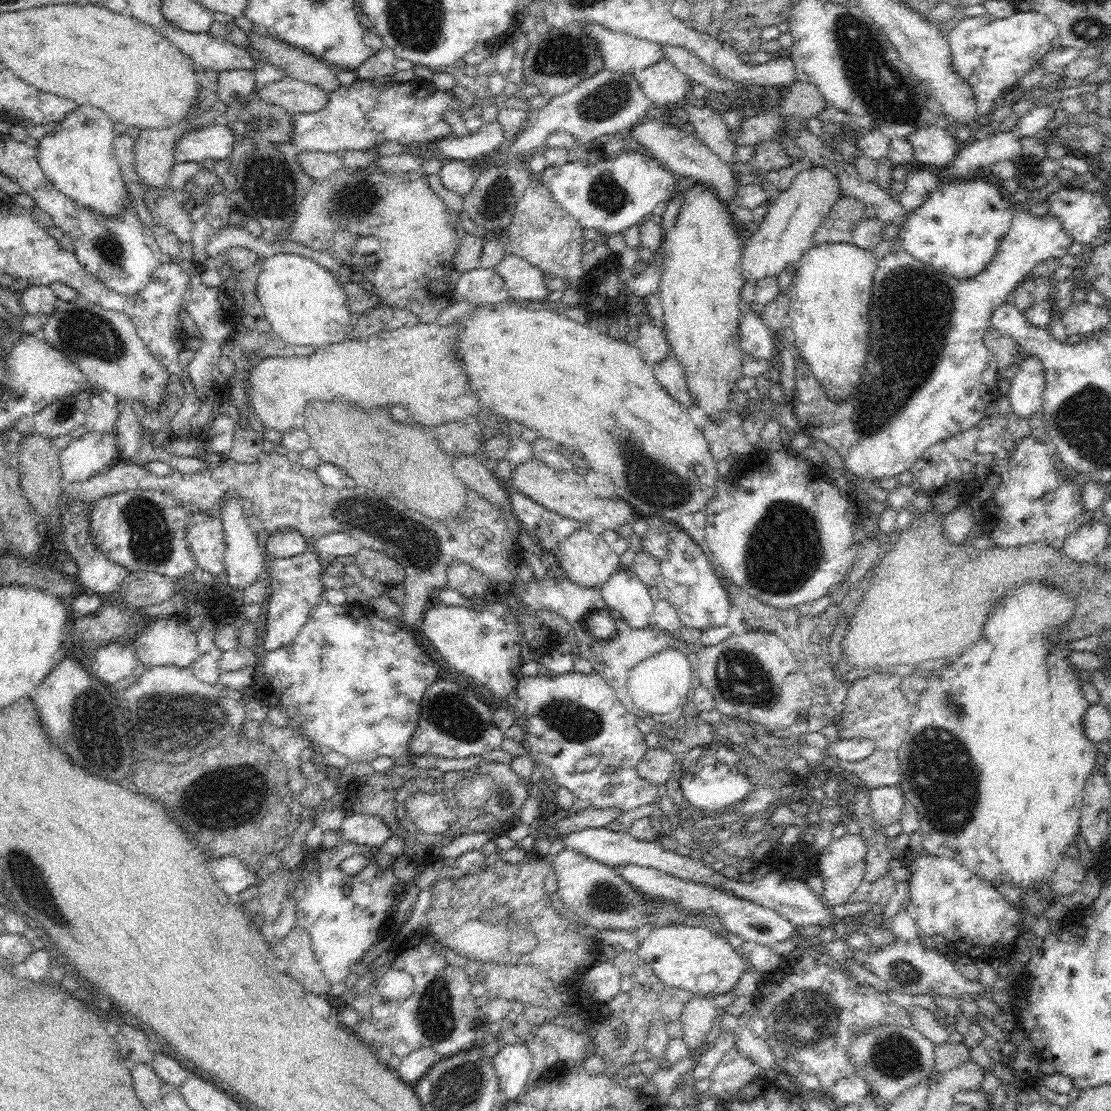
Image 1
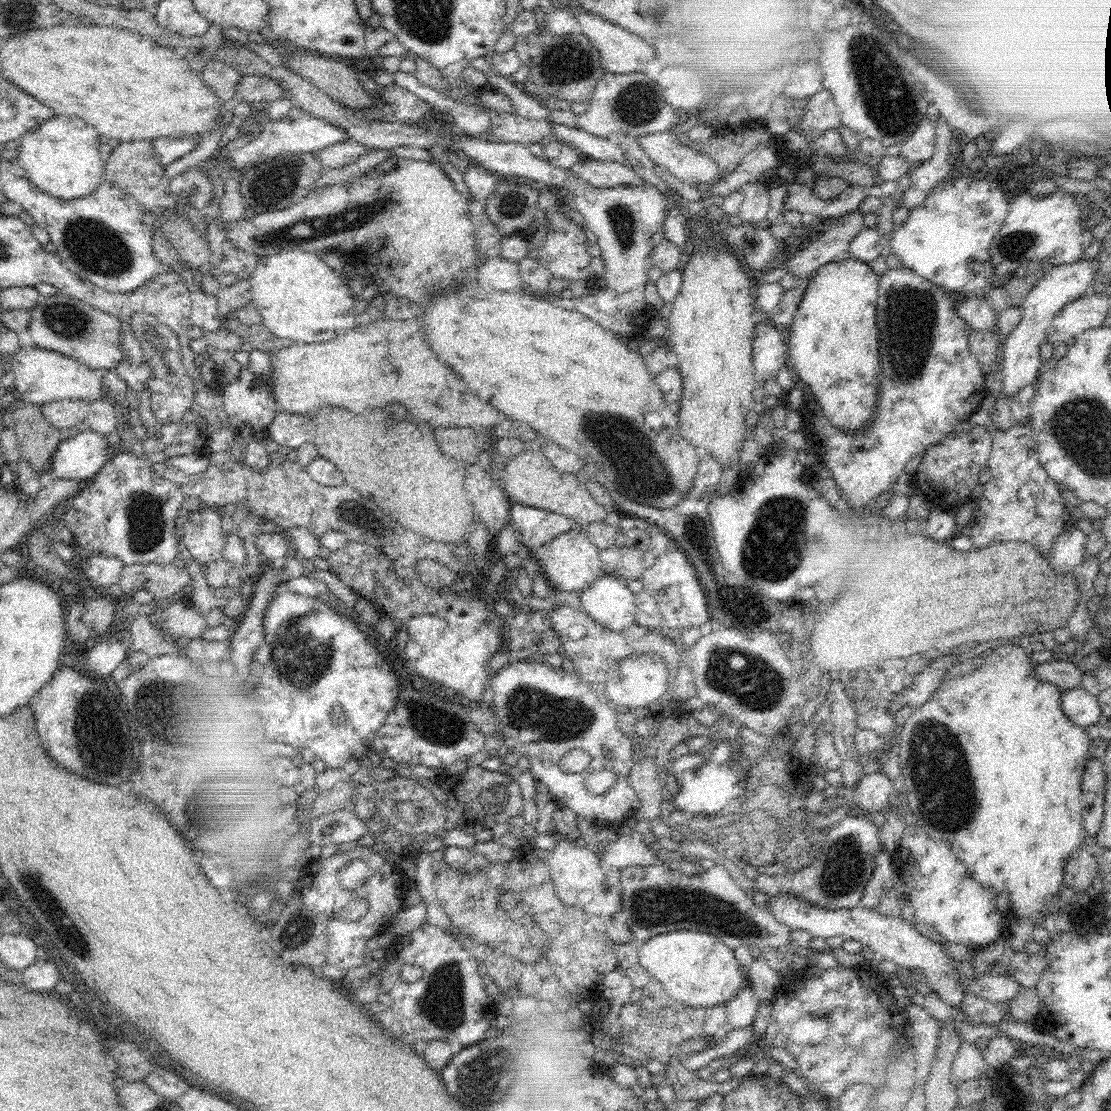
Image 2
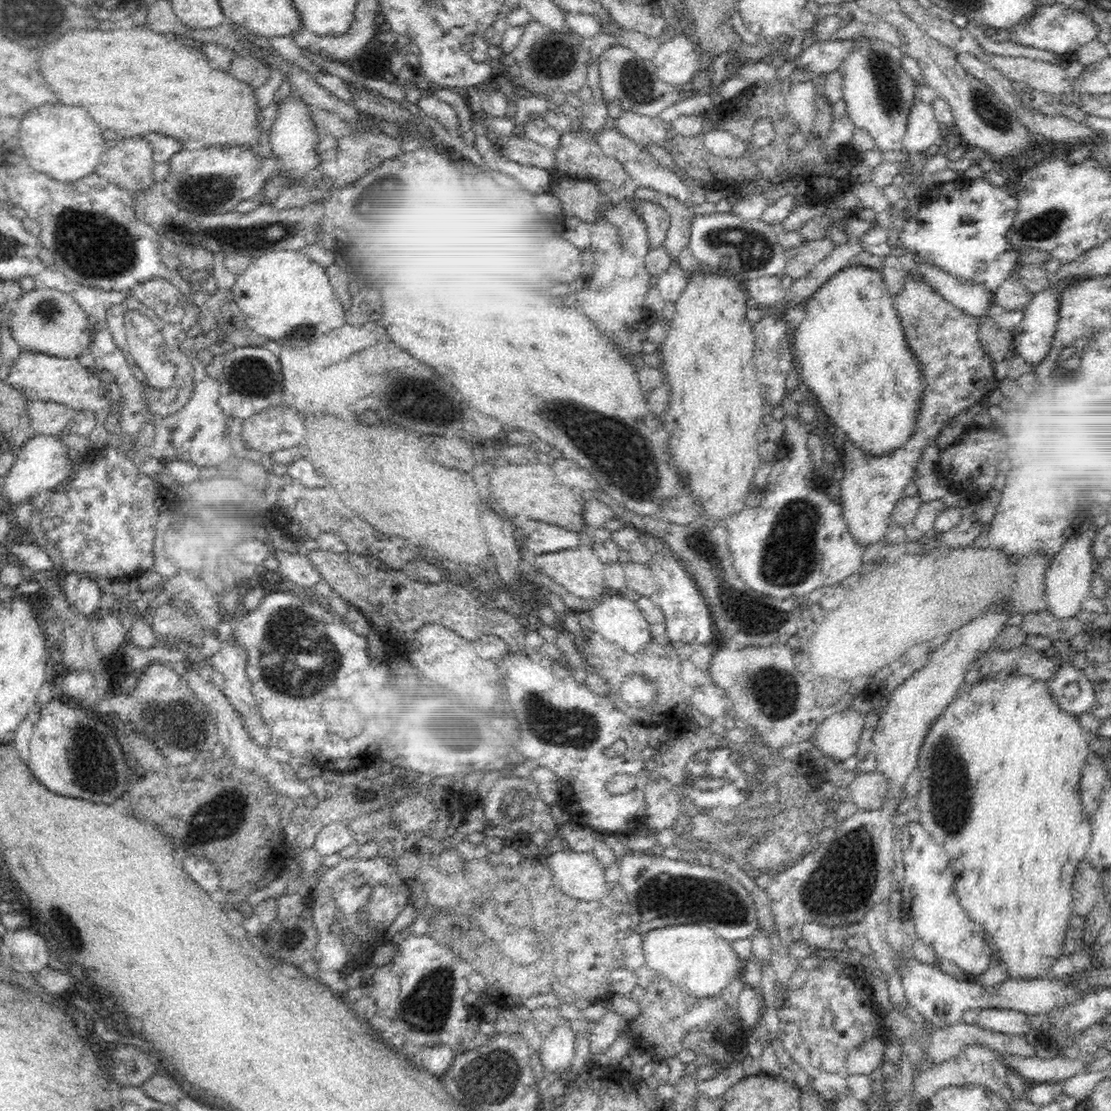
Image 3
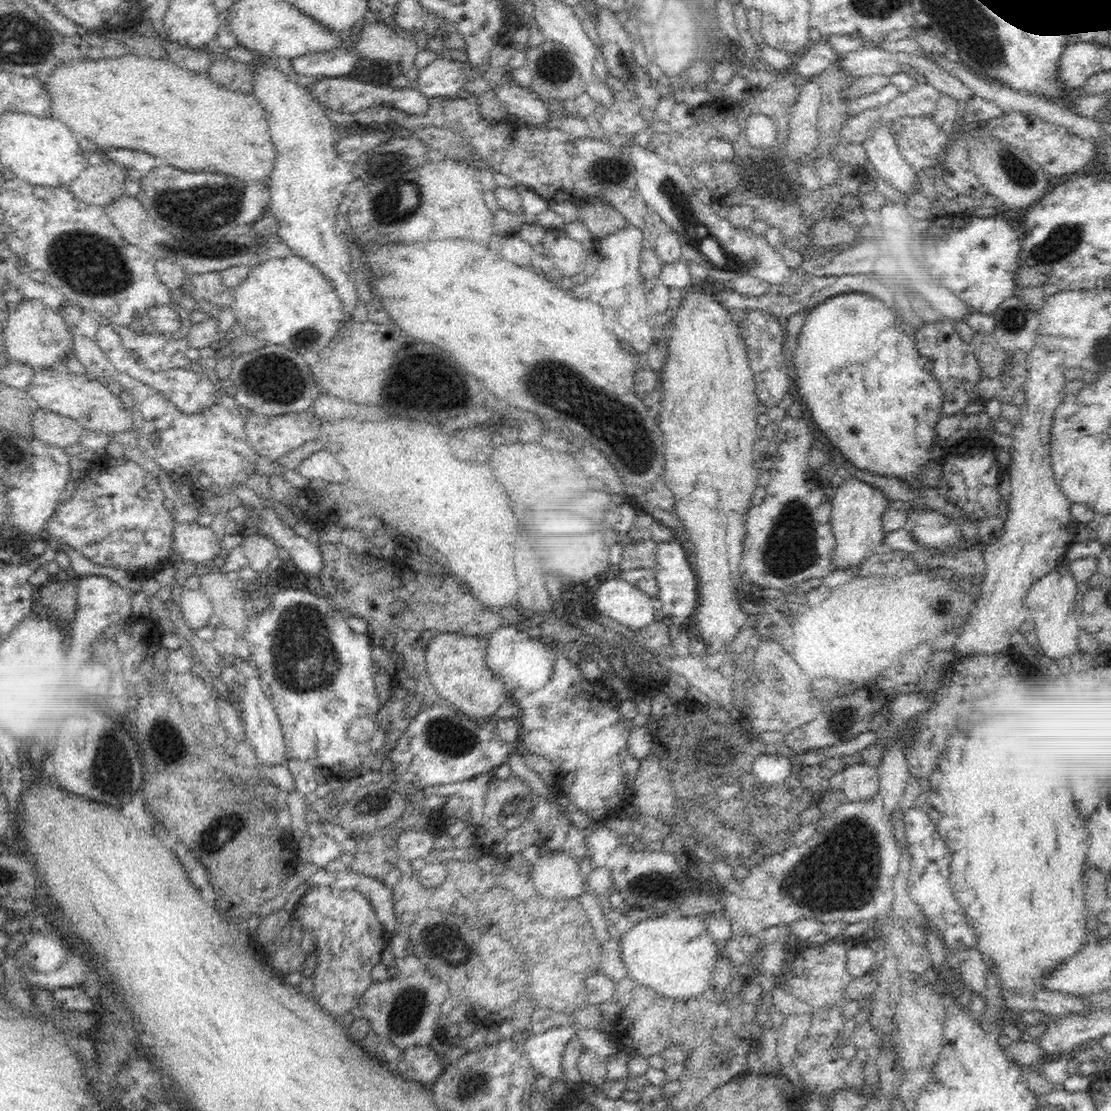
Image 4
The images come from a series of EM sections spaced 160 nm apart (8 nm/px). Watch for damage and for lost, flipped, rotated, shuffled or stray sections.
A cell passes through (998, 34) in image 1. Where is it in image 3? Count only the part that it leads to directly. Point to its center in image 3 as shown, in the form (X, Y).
(1059, 28)

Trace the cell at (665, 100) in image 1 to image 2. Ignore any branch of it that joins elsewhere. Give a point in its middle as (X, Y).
(682, 88)

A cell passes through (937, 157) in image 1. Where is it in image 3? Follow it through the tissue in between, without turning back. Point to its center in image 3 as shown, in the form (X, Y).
(924, 133)

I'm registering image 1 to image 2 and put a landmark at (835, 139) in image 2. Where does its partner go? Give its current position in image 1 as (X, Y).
(826, 127)

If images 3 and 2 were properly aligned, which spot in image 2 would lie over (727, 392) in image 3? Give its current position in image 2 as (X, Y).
(723, 384)

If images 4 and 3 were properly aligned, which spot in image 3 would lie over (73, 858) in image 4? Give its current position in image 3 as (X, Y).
(55, 862)

